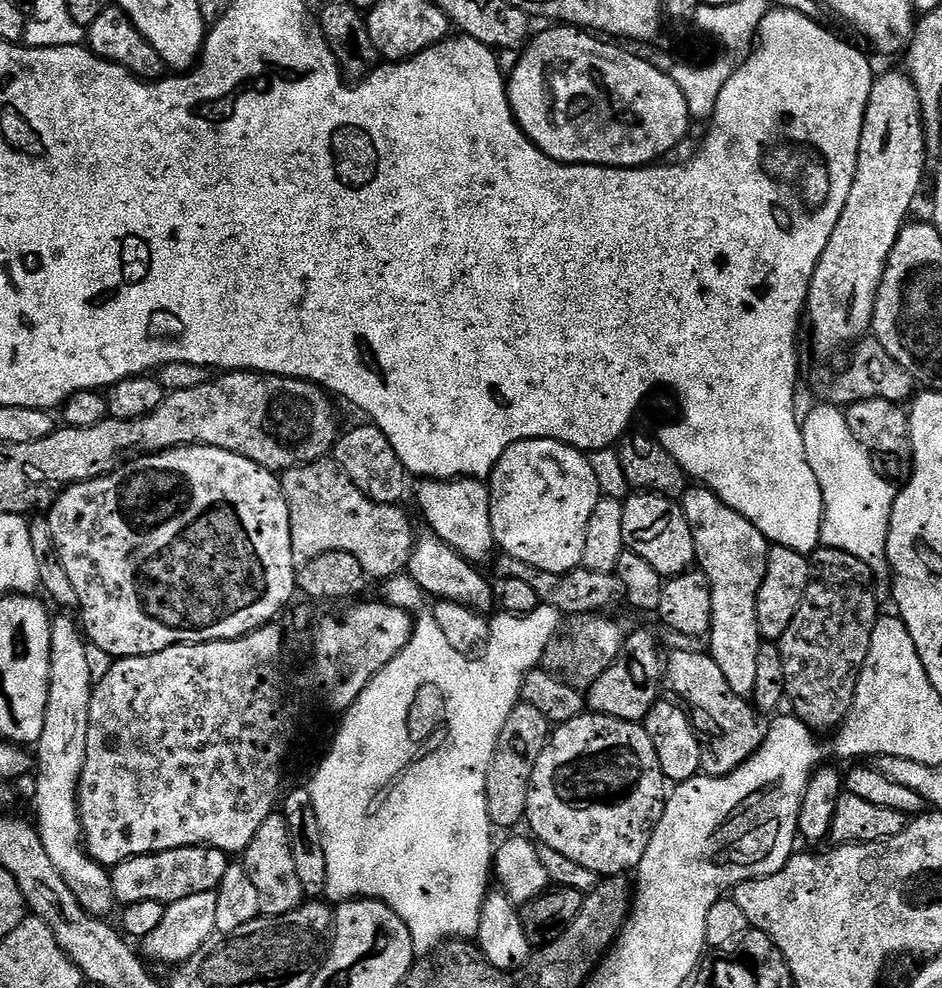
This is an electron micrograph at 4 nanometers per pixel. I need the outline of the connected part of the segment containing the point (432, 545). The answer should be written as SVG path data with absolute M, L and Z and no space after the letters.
M424 530L424 533L421 531L416 537L416 546L412 549L406 572L429 597L436 596L437 601L453 600L462 606L473 608L475 612L488 614L493 611L491 608L492 598L494 602L494 584L492 588L491 582L479 570L479 567L465 560L431 530Z

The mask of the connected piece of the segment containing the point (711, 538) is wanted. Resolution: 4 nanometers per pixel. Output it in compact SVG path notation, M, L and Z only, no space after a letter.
M703 486L689 487L684 493L682 507L686 514L686 522L690 522L690 534L694 534L694 550L699 571L706 574L712 591L712 631L710 654L714 662L718 662L718 670L730 682L730 690L745 698L751 697L754 690L756 668L758 666L758 650L762 637L758 630L758 590L762 586L762 578L768 565L770 542L742 514L738 514L726 502L719 500L709 488Z

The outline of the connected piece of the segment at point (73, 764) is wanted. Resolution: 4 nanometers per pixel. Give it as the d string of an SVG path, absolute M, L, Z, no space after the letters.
M72 614L53 615L46 722L42 726L42 738L34 748L34 775L38 782L38 790L34 797L37 820L35 823L42 838L42 846L46 846L50 862L54 862L54 870L62 874L62 882L70 886L74 898L78 898L78 902L91 916L108 918L111 917L112 908L117 907L112 878L109 869L88 854L88 849L82 843L80 827L78 785L82 766L86 762L86 734L90 722L90 698L94 687L88 652L90 653L90 648L86 643L81 621Z

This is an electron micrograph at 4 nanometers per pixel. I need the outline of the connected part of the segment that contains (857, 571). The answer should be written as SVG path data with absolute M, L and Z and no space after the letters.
M821 546L811 553L810 563L812 566L810 582L806 586L806 594L802 594L798 614L794 614L790 630L782 634L778 643L782 654L782 667L786 669L784 694L793 703L794 715L807 728L820 733L827 728L839 729L852 708L860 671L866 662L870 638L874 634L874 626L878 619L878 611L876 612L878 588L866 562L854 558L854 554Z

